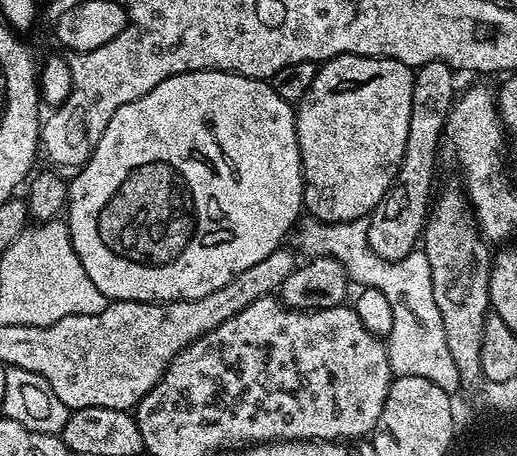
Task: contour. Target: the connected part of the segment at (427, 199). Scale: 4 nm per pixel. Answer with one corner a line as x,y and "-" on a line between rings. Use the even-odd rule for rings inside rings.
440,59
425,63
422,67
416,68
413,76
413,88
411,89
411,121
407,129
405,160
401,162
397,176
393,178
393,183
389,186
389,194
379,201
379,205
374,209
373,214
368,216
369,247
379,257
391,260
407,257
415,250
419,240
422,238
425,221
431,210
431,194
429,195
429,189
433,185
433,165
437,161
437,146
442,146
445,122
449,120
453,101
459,94
456,77
458,78
454,68

